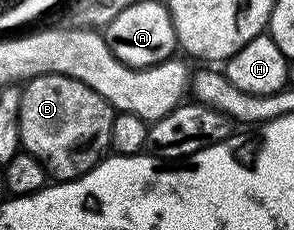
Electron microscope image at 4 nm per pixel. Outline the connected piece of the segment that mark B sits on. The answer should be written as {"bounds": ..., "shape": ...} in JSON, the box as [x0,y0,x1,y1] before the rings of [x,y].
{"bounds":[18,76,114,181],"shape":[[[35,76],[20,88],[18,134],[20,147],[44,167],[53,181],[79,180],[101,160],[105,159],[112,143],[114,109],[97,92],[69,76]]]}

